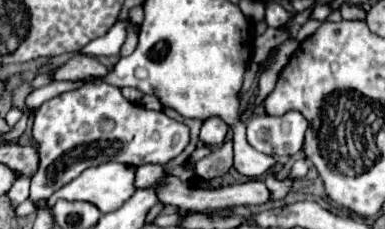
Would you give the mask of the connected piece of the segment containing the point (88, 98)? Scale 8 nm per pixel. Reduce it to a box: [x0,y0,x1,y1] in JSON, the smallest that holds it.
[31,81,191,203]

